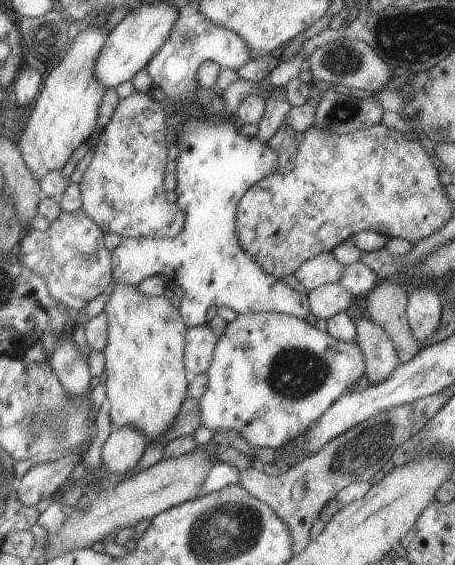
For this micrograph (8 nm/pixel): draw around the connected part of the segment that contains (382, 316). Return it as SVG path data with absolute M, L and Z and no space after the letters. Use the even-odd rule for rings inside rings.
M383 281L365 296L369 317L388 334L399 363L406 363L420 351L406 321L407 290L404 284Z

